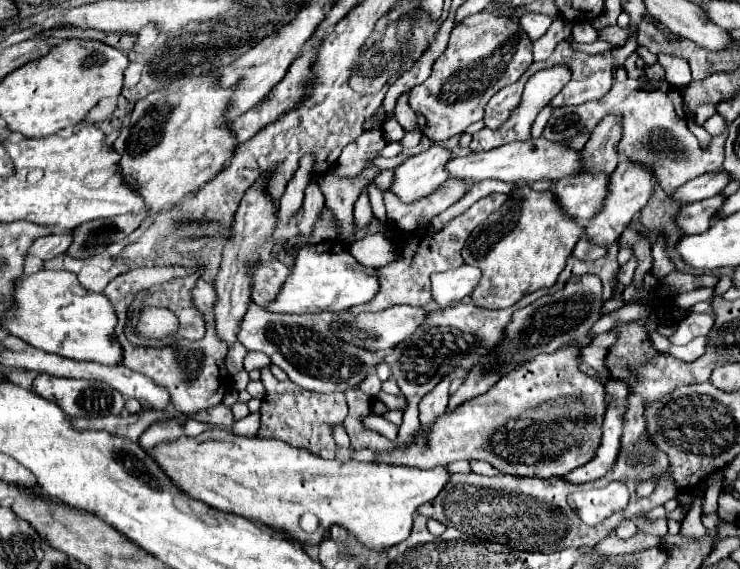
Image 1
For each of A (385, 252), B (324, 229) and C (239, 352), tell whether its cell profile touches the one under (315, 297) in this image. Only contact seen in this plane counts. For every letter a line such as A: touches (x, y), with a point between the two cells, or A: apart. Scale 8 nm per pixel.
A: touches (357, 261)
B: touches (321, 241)
C: apart

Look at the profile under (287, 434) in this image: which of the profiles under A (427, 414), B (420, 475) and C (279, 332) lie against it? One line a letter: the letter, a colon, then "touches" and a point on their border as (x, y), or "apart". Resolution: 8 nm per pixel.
A: apart
B: touches (296, 446)
C: touches (314, 390)

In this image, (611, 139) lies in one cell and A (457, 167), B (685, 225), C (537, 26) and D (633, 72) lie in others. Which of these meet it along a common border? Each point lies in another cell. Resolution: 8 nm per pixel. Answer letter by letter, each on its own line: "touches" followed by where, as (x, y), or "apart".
A: touches (581, 162)
B: apart
C: apart
D: apart

